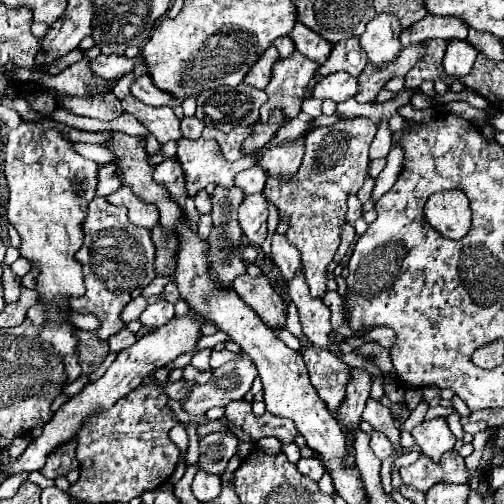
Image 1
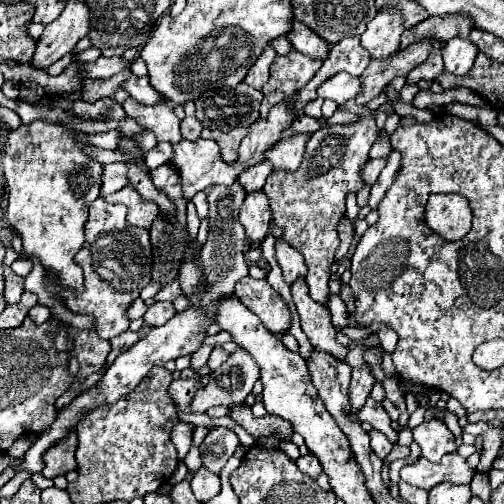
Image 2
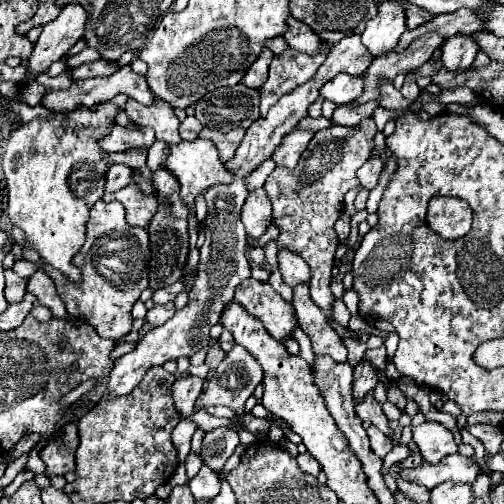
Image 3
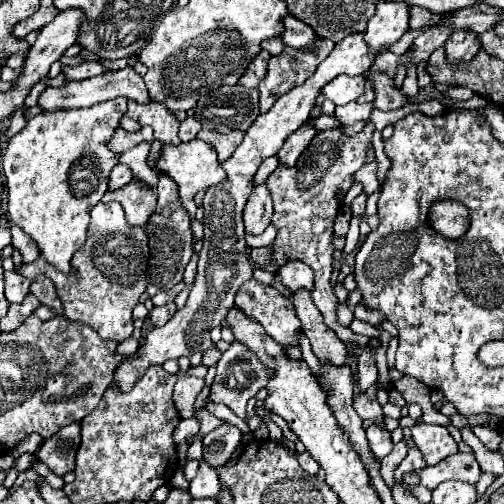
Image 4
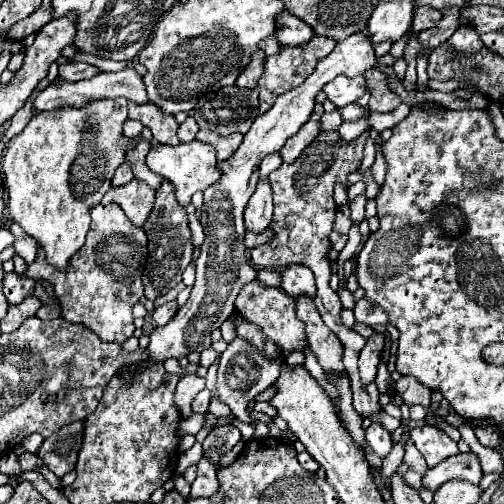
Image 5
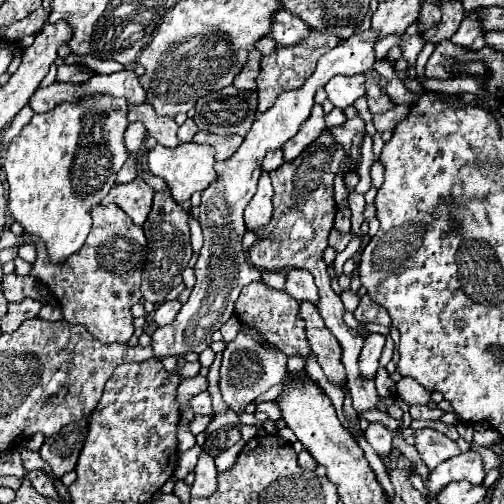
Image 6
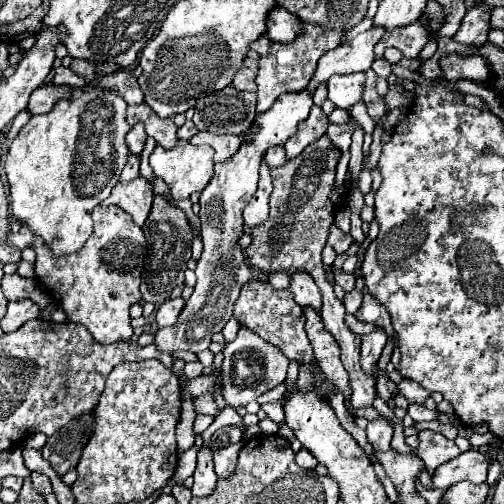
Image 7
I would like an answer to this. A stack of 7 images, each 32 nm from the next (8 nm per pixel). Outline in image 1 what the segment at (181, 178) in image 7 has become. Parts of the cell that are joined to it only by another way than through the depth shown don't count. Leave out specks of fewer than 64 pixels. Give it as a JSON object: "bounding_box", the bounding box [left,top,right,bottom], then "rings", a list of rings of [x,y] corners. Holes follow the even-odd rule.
{"bounding_box":[176,140,258,196],"rings":[[[178,140],[176,160],[180,160],[180,166],[184,170],[184,182],[186,182],[186,194],[194,196],[198,190],[204,190],[208,184],[220,184],[220,186],[232,186],[234,176],[250,166],[254,166],[258,160],[240,158],[236,162],[224,160],[220,146],[216,140]]]}

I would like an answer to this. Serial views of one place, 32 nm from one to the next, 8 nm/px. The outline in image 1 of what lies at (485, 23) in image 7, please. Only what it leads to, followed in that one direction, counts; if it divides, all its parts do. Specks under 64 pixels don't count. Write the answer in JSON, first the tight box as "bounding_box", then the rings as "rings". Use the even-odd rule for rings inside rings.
{"bounding_box":[444,40,478,78],"rings":[[[450,40],[444,52],[444,70],[454,78],[462,78],[470,72],[478,50],[470,46],[466,40]]]}

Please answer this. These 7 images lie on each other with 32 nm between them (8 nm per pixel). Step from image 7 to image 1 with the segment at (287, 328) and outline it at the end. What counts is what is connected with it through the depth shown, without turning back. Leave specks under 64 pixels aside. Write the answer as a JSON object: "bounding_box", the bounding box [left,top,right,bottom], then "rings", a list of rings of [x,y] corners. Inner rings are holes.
{"bounding_box":[234,274,288,330],"rings":[[[244,274],[244,276],[240,276],[240,280],[236,280],[234,290],[260,316],[260,320],[264,324],[268,324],[268,328],[280,330],[286,326],[288,310],[286,310],[282,298],[270,286],[266,276],[252,278],[252,276]]]}

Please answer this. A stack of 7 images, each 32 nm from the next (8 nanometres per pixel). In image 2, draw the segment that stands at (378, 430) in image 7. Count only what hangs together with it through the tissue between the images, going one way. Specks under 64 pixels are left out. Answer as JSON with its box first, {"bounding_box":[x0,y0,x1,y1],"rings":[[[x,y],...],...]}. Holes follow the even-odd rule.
{"bounding_box":[368,430,392,460],"rings":[[[370,430],[368,432],[370,434],[370,444],[372,444],[372,450],[376,452],[376,456],[380,456],[382,460],[390,454],[390,450],[392,450],[392,442],[382,434],[382,432],[378,432],[378,430]]]}

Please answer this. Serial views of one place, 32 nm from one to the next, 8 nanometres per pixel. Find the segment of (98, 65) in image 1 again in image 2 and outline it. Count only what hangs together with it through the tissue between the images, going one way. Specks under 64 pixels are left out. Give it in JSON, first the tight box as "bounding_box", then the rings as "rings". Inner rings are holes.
{"bounding_box":[82,56,130,78],"rings":[[[100,56],[96,62],[86,62],[82,66],[86,78],[108,78],[120,72],[122,68],[130,66],[130,62],[124,62],[122,58],[104,58]]]}

